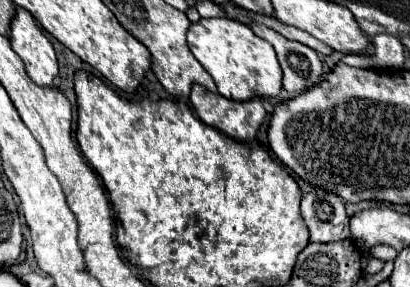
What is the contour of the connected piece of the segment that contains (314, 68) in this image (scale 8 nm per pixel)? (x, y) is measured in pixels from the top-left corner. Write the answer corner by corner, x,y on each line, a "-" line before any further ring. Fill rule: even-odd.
253,24
253,32
275,48
283,70
283,88
287,92
303,92
319,82
323,66
315,50
291,42
263,24

